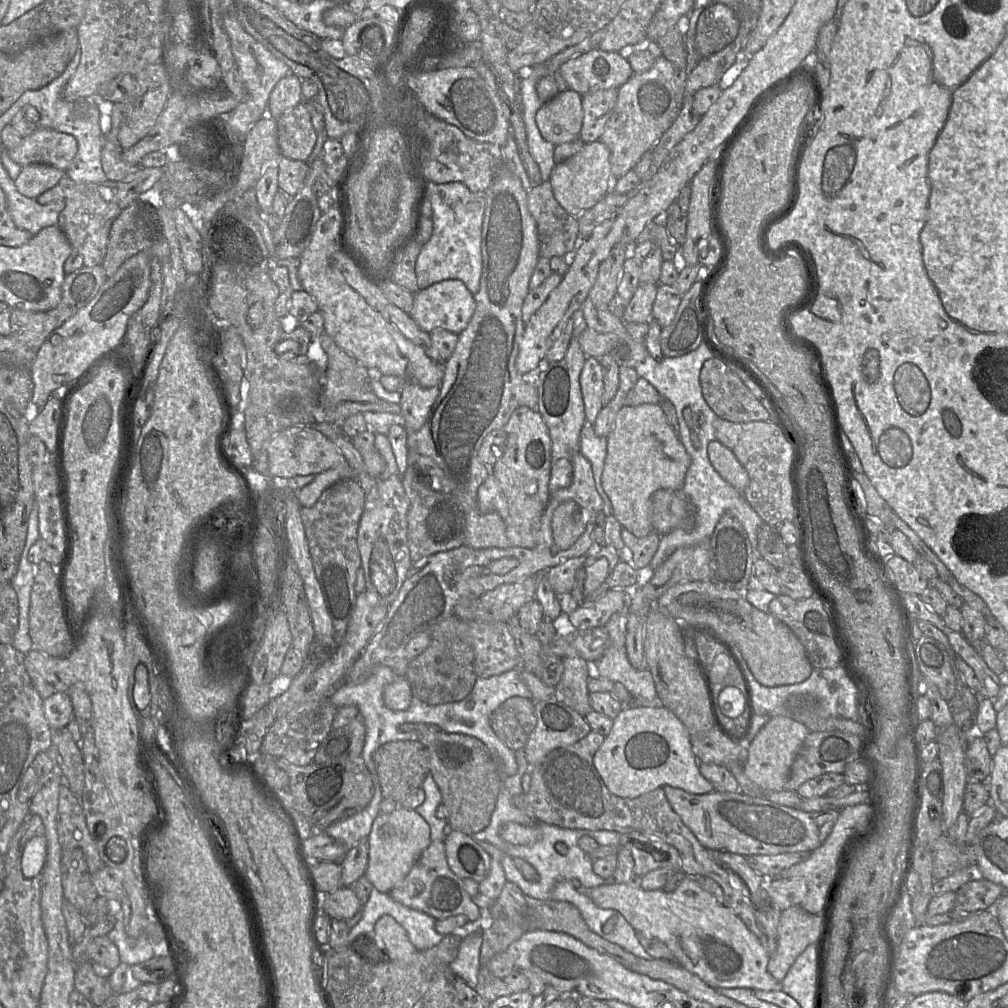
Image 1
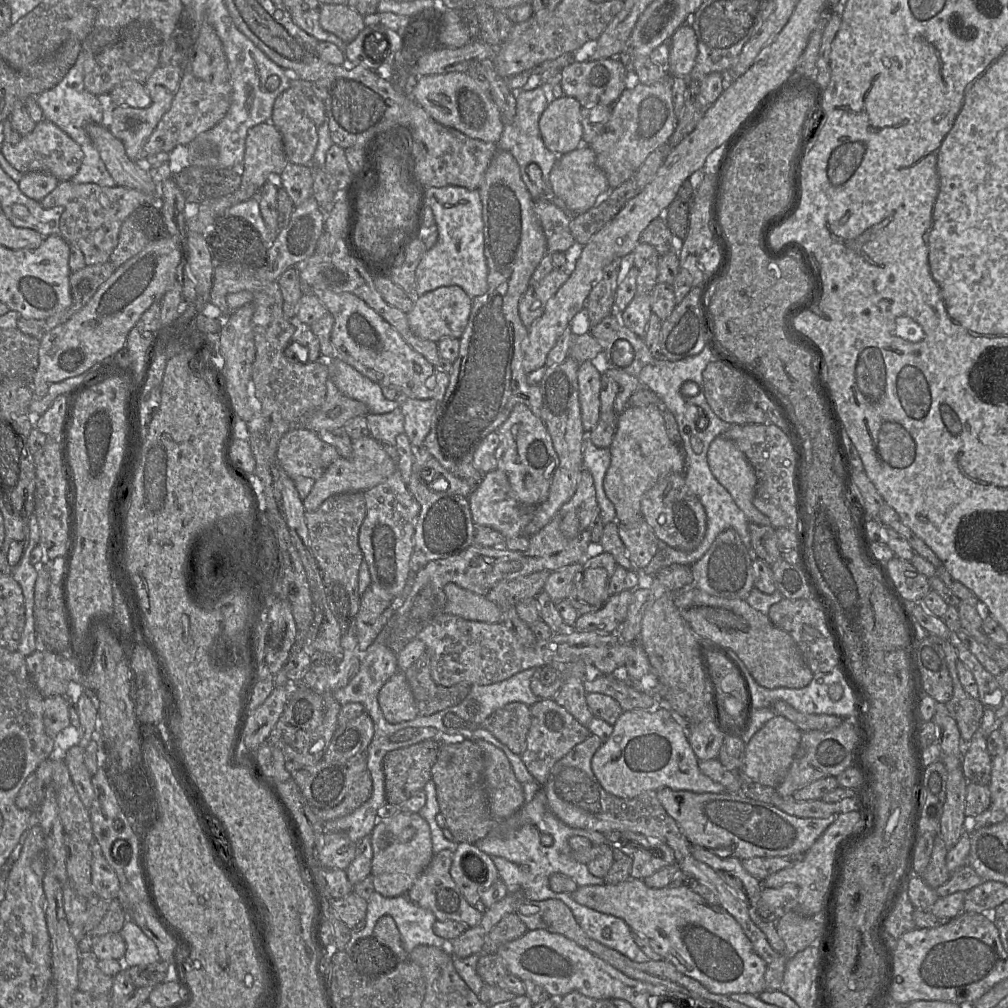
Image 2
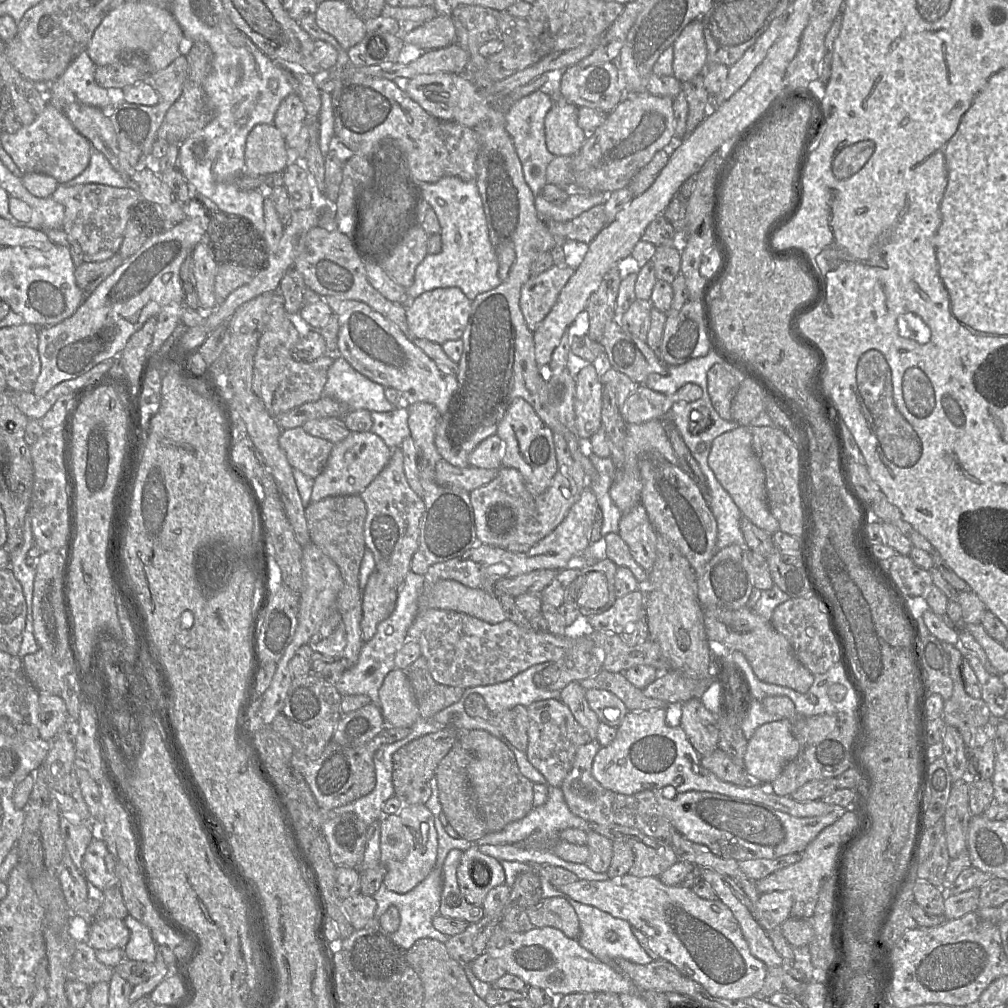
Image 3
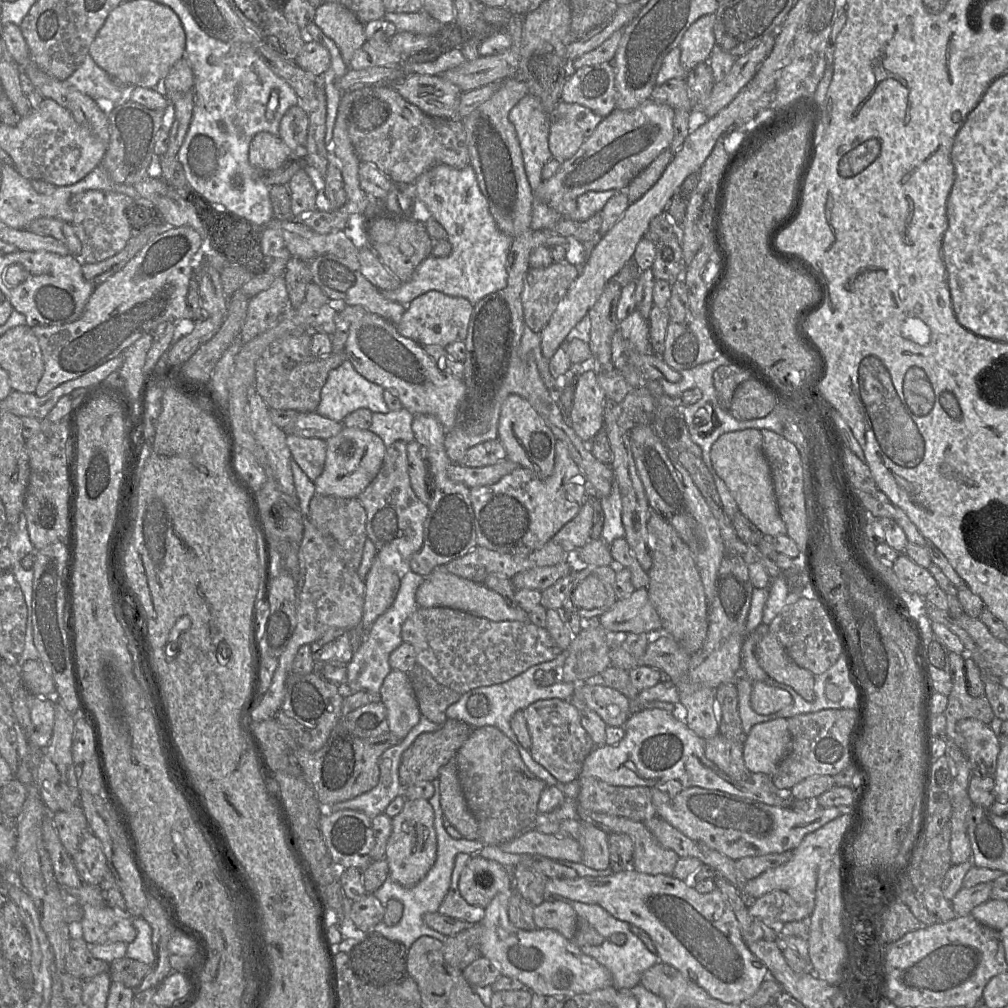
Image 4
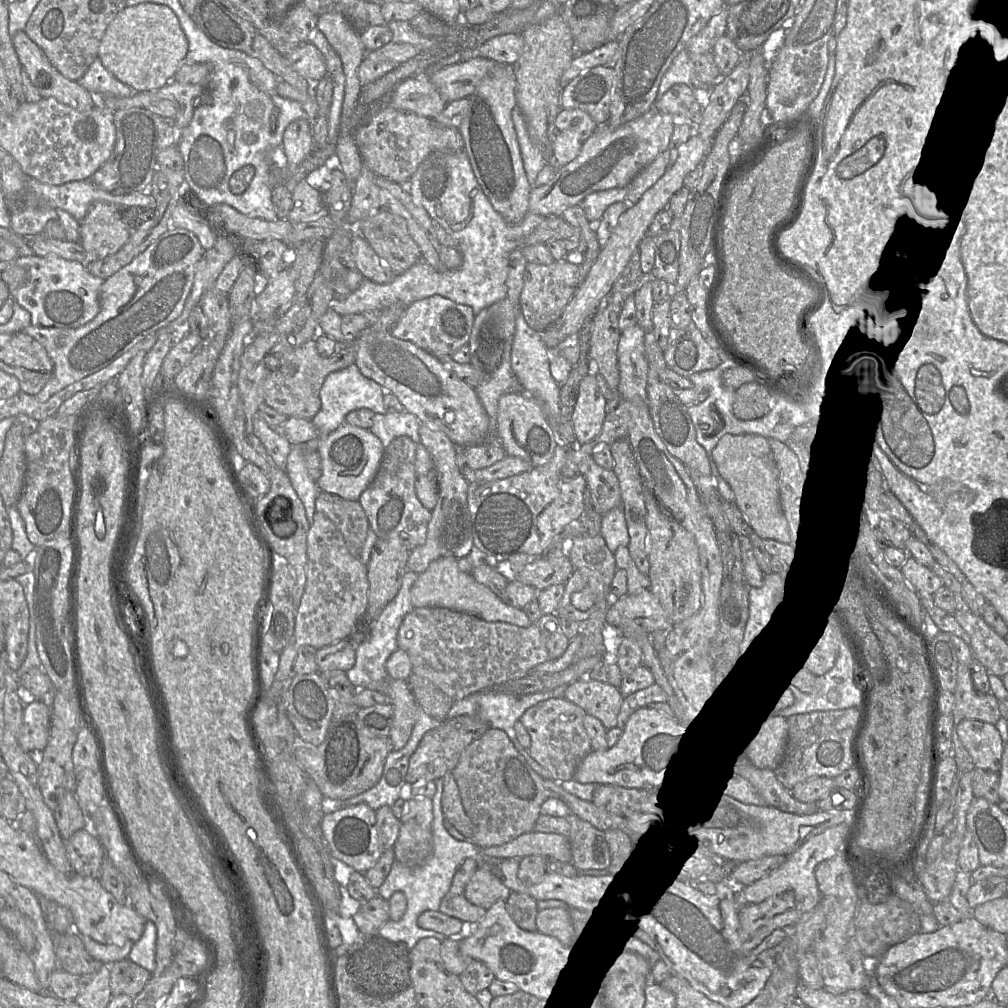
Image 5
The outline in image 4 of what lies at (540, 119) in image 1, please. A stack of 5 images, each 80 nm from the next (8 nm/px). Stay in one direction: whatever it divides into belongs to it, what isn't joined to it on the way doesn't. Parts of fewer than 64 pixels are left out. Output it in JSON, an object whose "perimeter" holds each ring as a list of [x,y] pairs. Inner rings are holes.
{"perimeter":[[[552,120],[549,130],[549,149],[561,163],[571,158],[585,141],[582,131],[565,120]]]}

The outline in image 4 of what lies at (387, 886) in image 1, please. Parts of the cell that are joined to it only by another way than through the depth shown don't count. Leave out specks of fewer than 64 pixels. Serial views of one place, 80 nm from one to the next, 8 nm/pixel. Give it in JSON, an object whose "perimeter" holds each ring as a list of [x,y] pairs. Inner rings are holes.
{"perimeter":[[[406,800],[402,811],[392,818],[392,832],[387,841],[385,859],[389,876],[405,888],[415,886],[434,865],[437,856],[437,837],[434,810],[429,800]]]}

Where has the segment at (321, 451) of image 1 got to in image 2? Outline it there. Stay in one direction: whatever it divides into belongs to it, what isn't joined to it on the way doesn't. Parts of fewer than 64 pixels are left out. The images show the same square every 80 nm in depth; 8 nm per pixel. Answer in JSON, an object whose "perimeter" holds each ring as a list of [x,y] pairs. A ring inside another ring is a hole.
{"perimeter":[[[293,427],[279,441],[276,459],[291,478],[303,476],[317,480],[340,457],[337,450],[322,441],[317,432]]]}

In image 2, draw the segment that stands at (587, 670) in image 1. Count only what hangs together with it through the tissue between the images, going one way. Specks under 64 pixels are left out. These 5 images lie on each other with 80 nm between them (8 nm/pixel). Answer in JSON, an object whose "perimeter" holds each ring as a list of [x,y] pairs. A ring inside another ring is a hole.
{"perimeter":[[[572,676],[563,682],[554,699],[579,723],[588,727],[594,716],[587,705],[586,694],[584,689],[584,679]]]}

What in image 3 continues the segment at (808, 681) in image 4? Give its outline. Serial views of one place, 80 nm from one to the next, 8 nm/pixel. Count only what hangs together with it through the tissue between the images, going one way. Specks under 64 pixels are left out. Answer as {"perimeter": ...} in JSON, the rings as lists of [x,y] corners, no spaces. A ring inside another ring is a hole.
{"perimeter":[[[747,606],[738,610],[705,608],[704,628],[708,640],[742,652],[760,681],[788,687],[803,694],[812,686],[814,675],[796,658],[789,641],[753,609]]]}

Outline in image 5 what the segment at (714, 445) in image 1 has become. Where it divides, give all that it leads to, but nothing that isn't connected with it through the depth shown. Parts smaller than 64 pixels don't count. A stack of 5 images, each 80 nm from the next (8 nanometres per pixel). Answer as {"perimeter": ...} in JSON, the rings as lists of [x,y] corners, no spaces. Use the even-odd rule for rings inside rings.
{"perimeter":[[[726,434],[714,447],[712,454],[720,475],[735,495],[735,504],[753,531],[763,539],[793,541],[793,526],[782,510],[780,474],[768,439],[757,434]]]}

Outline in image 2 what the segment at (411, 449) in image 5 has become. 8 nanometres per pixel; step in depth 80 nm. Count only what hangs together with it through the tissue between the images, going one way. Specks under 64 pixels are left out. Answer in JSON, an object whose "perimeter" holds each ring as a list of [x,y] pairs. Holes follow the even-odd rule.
{"perimeter":[[[398,469],[385,481],[363,493],[366,515],[359,529],[358,542],[369,568],[371,588],[383,599],[400,601],[402,591],[411,579],[410,559],[420,505],[409,492]]]}

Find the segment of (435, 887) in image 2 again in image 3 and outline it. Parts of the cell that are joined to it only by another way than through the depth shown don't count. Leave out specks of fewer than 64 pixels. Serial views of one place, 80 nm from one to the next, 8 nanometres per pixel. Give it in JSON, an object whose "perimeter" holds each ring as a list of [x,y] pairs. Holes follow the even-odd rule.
{"perimeter":[[[449,851],[443,864],[443,888],[440,897],[439,914],[460,919],[467,923],[477,923],[484,917],[482,906],[474,906],[466,901],[457,883],[457,868],[463,851]]]}

